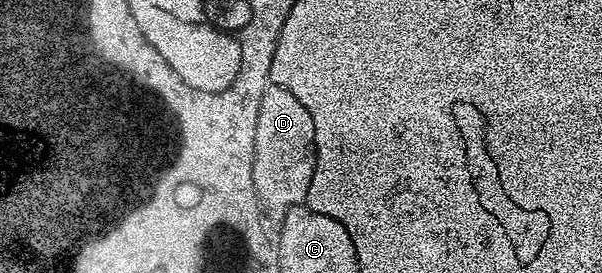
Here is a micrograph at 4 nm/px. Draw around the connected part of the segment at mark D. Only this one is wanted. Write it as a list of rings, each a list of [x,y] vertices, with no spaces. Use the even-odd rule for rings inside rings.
[[[267,84],[264,94],[258,98],[256,134],[252,138],[252,152],[255,166],[252,170],[254,193],[258,195],[262,225],[267,237],[276,238],[281,232],[281,223],[288,210],[305,205],[308,186],[316,166],[316,130],[312,126],[312,114],[304,110],[296,94],[288,94],[275,84]],[[272,156],[275,166],[271,164]],[[283,164],[288,166],[283,166]]]

